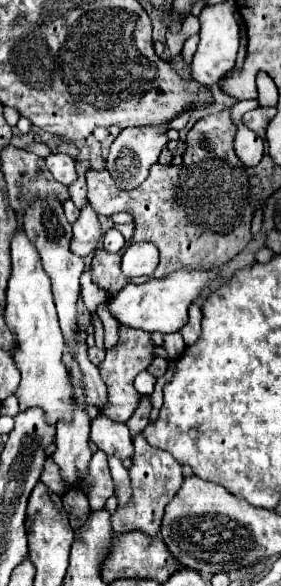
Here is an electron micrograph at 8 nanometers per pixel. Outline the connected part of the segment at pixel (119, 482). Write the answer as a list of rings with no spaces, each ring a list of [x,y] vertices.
[[[110,457],[108,459],[110,463],[110,473],[112,473],[112,479],[114,479],[114,493],[118,497],[118,505],[126,505],[128,499],[132,497],[132,483],[130,483],[130,475],[128,471],[124,469],[122,461],[116,459],[116,457]]]

